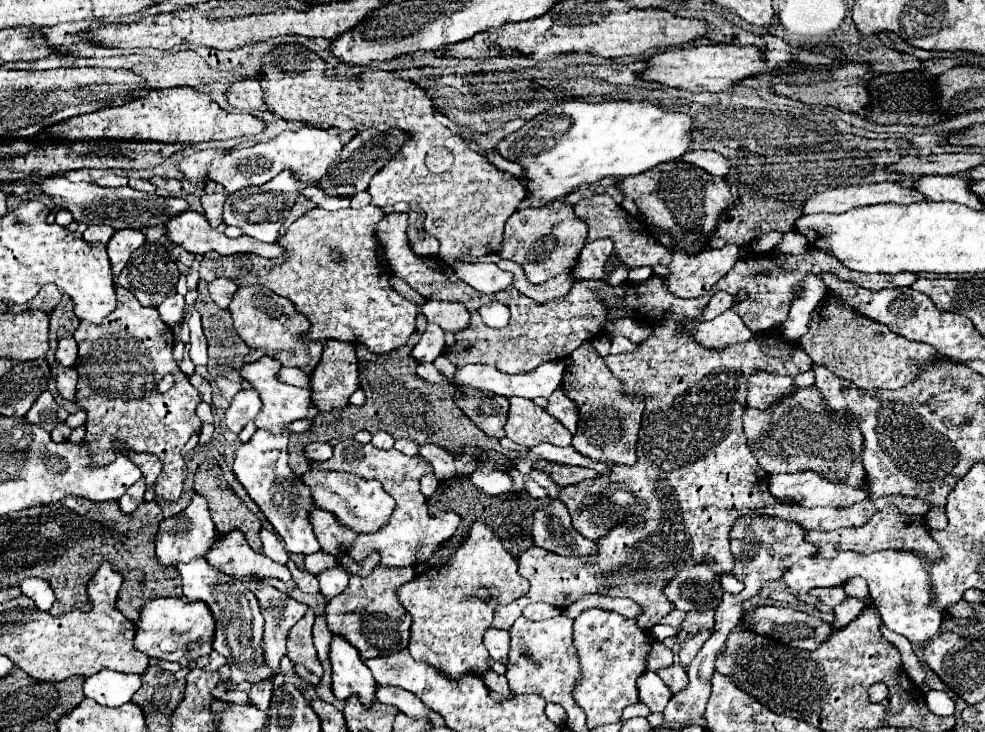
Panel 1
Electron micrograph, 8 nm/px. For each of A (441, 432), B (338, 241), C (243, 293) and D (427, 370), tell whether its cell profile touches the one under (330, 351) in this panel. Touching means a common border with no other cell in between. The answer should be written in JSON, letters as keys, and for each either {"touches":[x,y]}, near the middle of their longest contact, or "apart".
{"A":{"touches":[357,365]},"B":{"touches":[339,340]},"C":{"touches":[317,359]},"D":"apart"}

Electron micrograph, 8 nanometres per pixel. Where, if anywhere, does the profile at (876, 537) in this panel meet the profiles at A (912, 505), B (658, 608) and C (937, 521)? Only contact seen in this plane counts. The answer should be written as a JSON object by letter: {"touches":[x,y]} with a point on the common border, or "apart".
{"A":{"touches":[901,510]},"B":{"touches":[842,527]},"C":{"touches":[926,523]}}

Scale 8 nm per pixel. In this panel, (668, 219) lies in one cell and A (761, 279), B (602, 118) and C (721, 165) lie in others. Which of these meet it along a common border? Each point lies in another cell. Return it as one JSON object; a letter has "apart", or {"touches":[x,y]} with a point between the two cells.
{"A":"apart","B":{"touches":[639,173]},"C":{"touches":[706,171]}}

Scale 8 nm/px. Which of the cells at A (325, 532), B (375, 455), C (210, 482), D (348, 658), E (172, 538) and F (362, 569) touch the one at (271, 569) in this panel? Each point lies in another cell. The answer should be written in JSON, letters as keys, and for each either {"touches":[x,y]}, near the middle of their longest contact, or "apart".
{"A":"apart","B":"apart","C":{"touches":[244,538]},"D":"apart","E":{"touches":[212,546]},"F":"apart"}

